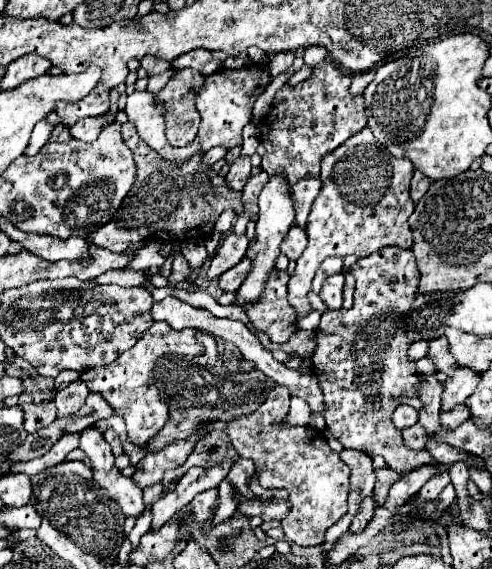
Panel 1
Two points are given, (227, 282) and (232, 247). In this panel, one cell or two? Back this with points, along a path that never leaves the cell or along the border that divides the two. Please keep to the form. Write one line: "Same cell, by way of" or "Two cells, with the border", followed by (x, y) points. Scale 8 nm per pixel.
Two cells, with the border (218, 281), (218, 279), (225, 272), (227, 272), (227, 270), (233, 269), (233, 266), (236, 266), (246, 255)

